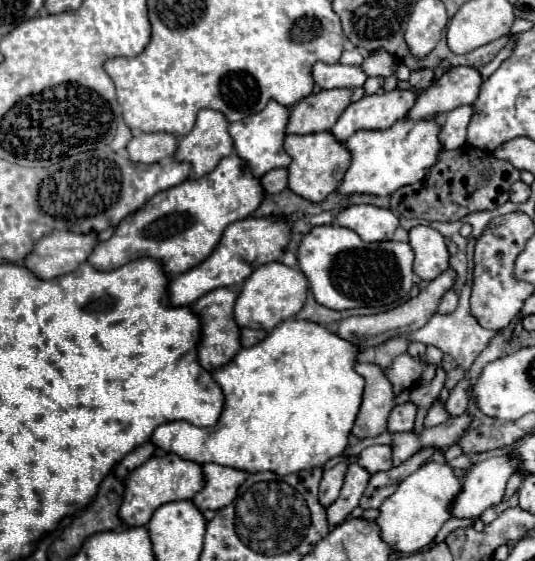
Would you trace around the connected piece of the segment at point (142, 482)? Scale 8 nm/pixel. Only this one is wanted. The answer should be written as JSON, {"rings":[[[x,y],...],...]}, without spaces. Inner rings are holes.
{"rings":[[[169,453],[163,457],[153,457],[147,463],[143,463],[141,467],[133,469],[129,473],[129,477],[125,479],[125,499],[121,505],[121,519],[127,527],[145,525],[151,519],[153,511],[157,507],[161,507],[163,503],[193,499],[193,495],[197,495],[203,487],[205,487],[205,475],[203,475],[203,467],[199,463],[183,459],[175,453]]]}

